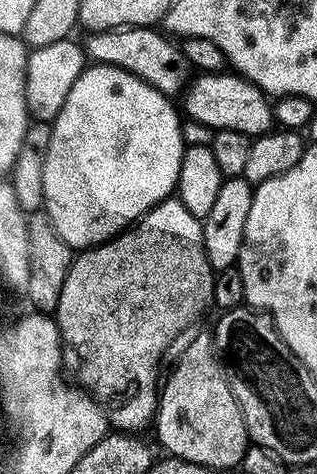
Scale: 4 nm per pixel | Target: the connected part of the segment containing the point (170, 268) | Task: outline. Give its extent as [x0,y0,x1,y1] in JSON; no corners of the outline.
[53,196,216,432]

